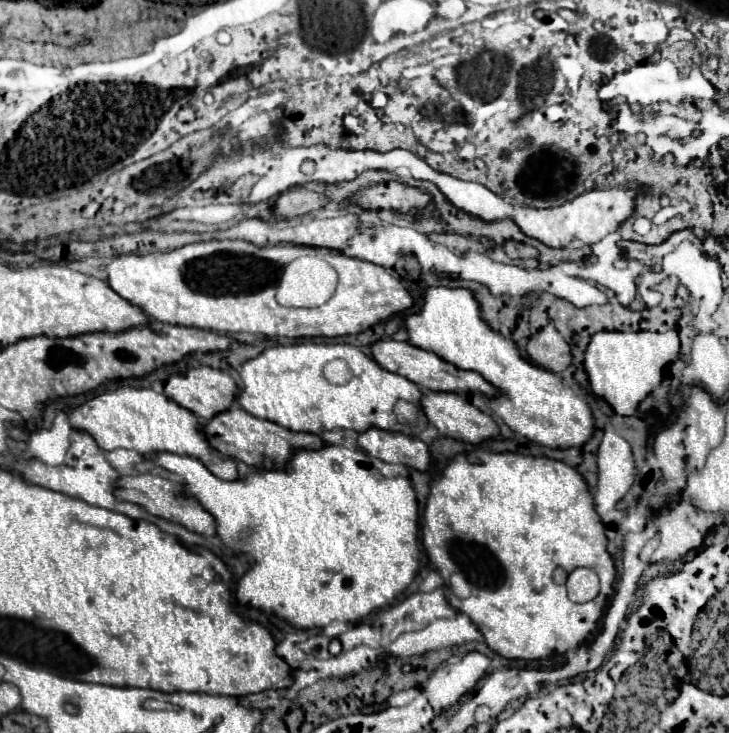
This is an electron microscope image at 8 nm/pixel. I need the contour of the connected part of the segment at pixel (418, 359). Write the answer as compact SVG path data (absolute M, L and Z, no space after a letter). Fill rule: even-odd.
M378 340L370 346L370 354L372 358L390 372L396 372L404 378L408 378L410 382L426 388L426 390L442 390L442 392L468 392L468 394L480 394L484 398L492 398L494 396L494 386L490 386L480 374L476 372L466 372L466 370L458 370L452 364L444 362L442 358L438 358L434 352L426 352L420 350L416 346L410 346L408 342L396 342L396 340Z

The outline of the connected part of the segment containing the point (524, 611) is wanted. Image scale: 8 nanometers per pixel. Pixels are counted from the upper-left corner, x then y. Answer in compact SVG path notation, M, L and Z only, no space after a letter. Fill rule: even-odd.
M488 450L456 454L430 484L422 516L422 546L444 582L448 582L454 572L460 572L470 582L472 594L466 600L456 598L448 590L448 602L454 610L470 616L486 638L486 644L504 658L540 660L552 652L564 654L566 650L576 648L598 630L606 598L614 594L616 568L606 552L604 526L594 510L588 486L572 466L560 460L516 452L496 454ZM580 566L592 568L602 580L600 594L586 604L570 602L566 586L559 583L561 579L558 578L558 583L553 580L555 573L572 572Z

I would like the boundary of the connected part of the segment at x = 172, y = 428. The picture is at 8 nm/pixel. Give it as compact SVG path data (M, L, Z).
M120 386L110 392L102 392L76 408L70 408L68 420L72 428L86 430L98 442L102 450L114 448L128 448L136 450L138 454L154 454L154 452L174 452L174 454L188 454L202 460L208 470L222 478L222 480L236 480L238 470L234 460L220 460L212 456L210 446L206 446L206 438L198 434L198 418L178 406L176 402L168 400L164 394L154 392L152 388L134 388L134 386Z

